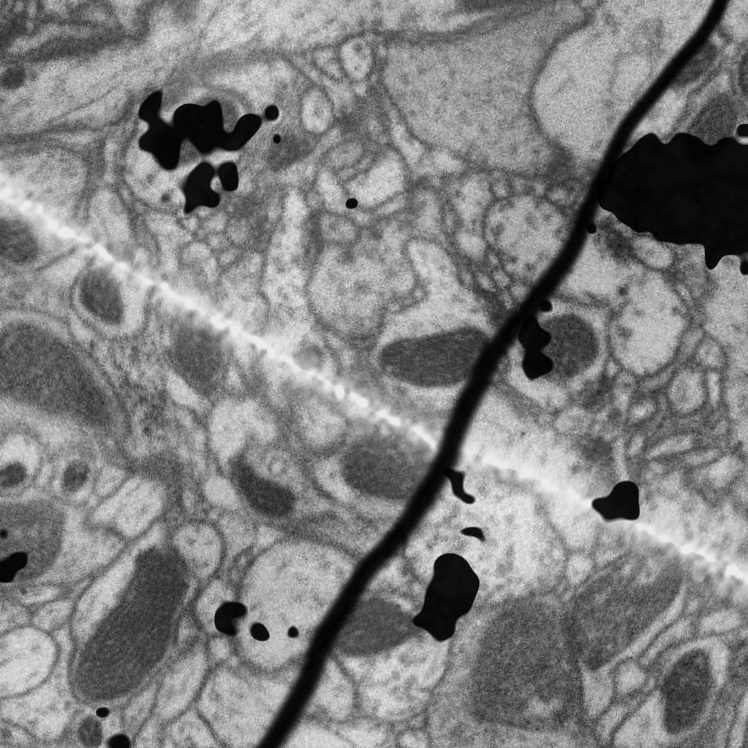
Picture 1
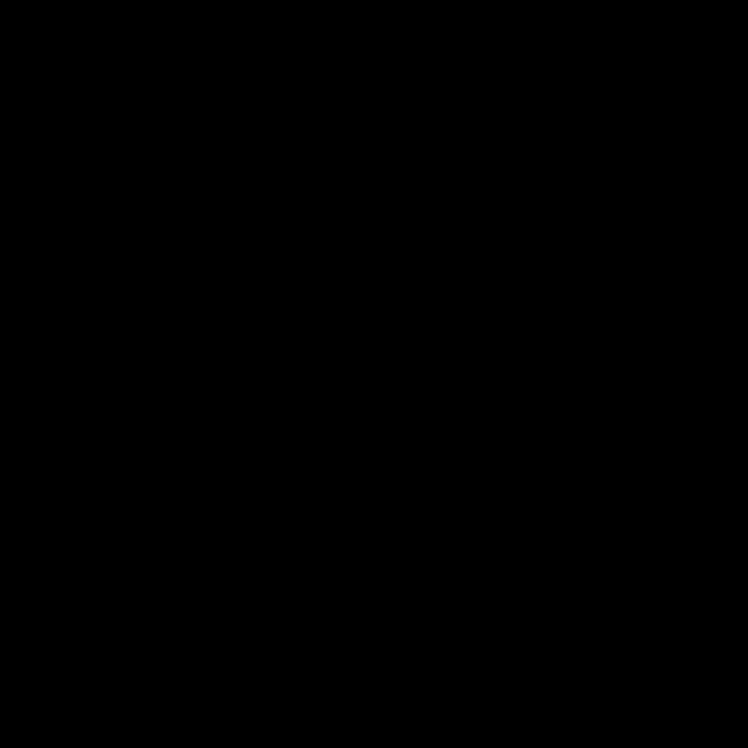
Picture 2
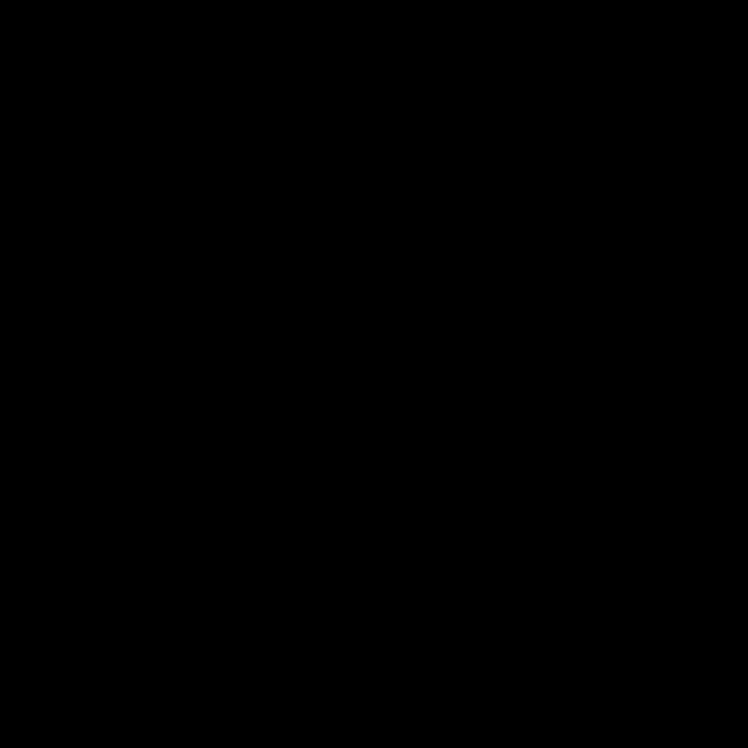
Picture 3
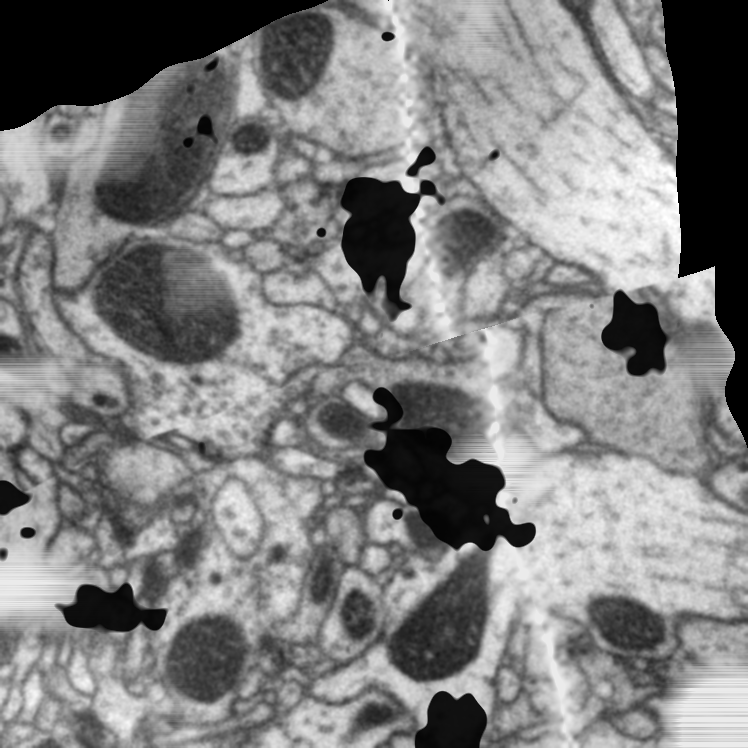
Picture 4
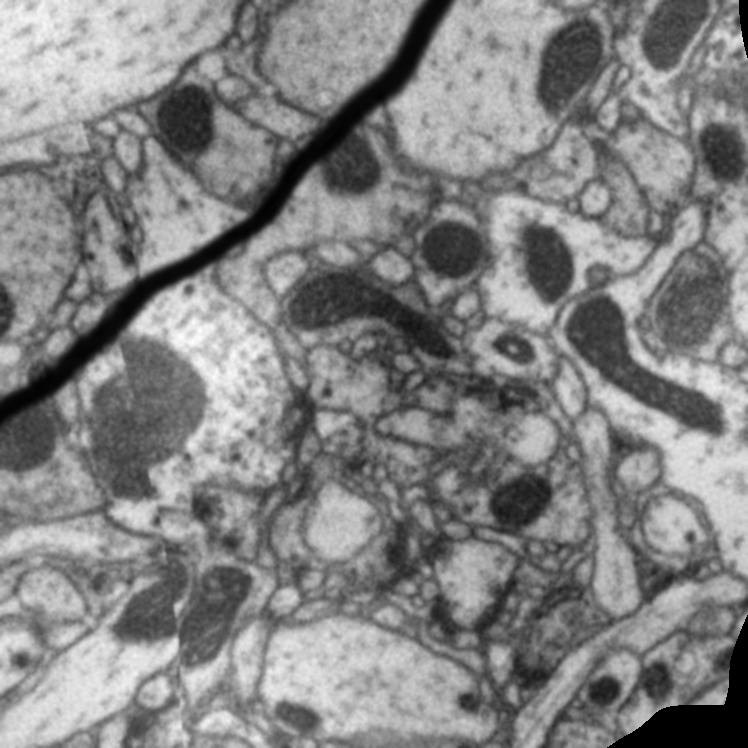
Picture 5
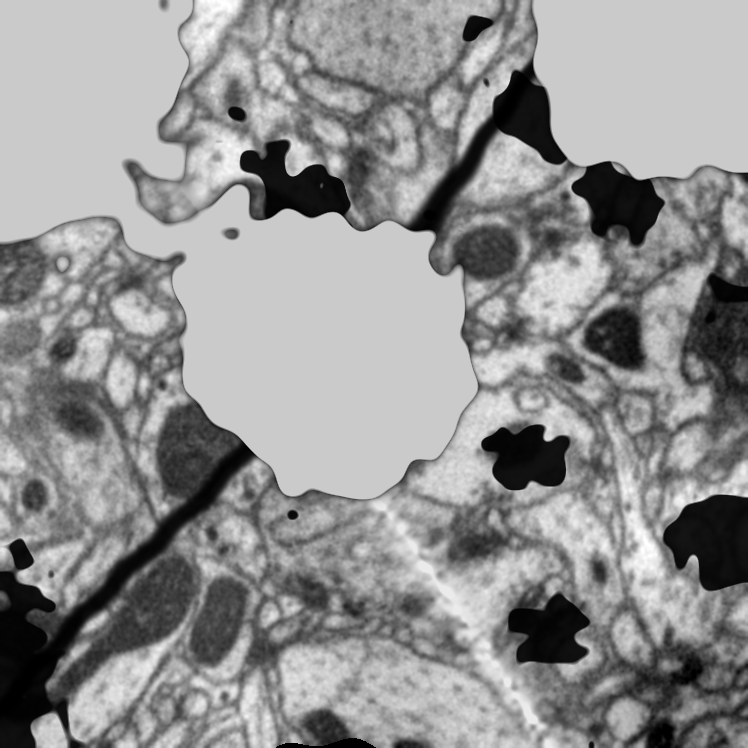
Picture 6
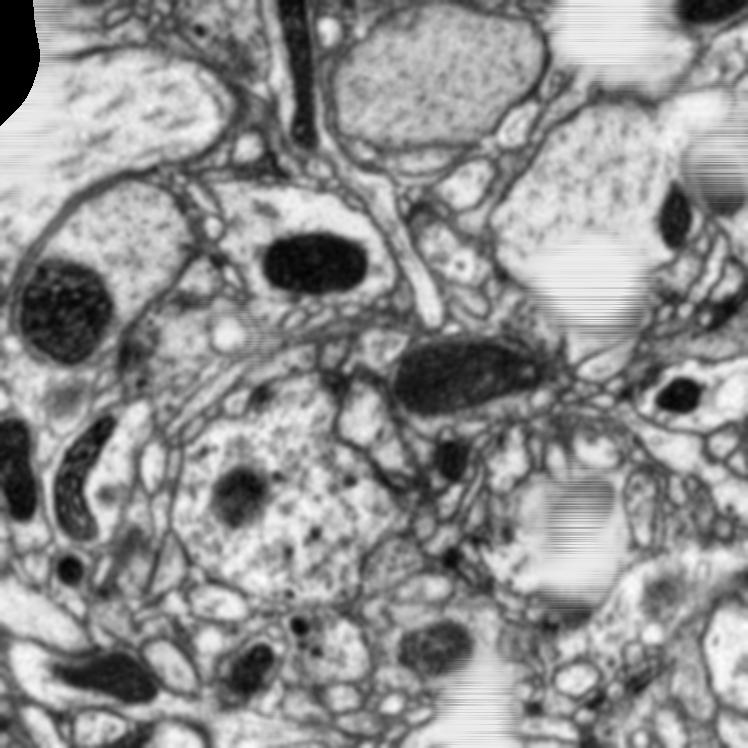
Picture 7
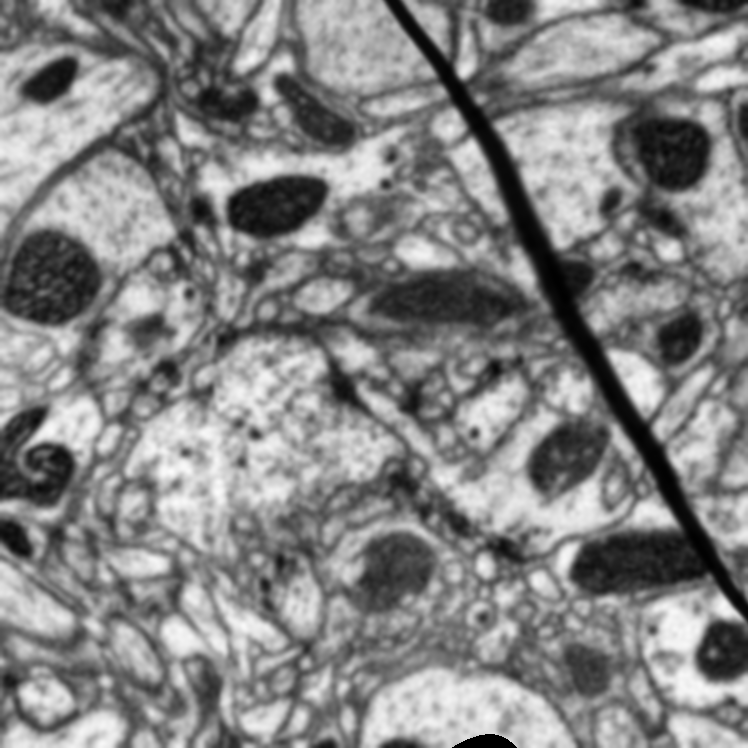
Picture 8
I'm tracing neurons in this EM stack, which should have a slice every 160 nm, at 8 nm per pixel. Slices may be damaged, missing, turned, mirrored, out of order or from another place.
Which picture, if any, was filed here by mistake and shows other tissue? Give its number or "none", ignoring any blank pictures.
none

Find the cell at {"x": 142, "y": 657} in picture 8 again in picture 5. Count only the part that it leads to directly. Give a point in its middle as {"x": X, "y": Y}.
{"x": 48, "y": 591}

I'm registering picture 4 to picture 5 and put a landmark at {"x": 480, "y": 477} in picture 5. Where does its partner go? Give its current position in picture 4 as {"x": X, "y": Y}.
{"x": 208, "y": 621}

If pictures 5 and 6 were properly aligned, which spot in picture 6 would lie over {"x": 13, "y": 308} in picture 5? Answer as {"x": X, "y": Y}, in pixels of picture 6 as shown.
{"x": 38, "y": 268}

